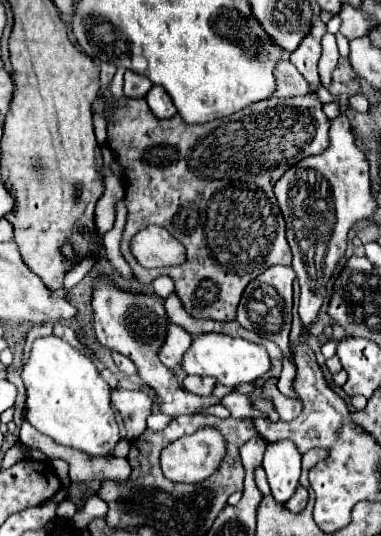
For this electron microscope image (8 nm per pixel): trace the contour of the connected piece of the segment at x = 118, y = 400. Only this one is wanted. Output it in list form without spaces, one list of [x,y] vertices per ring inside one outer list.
[[[112,390],[110,404],[120,414],[126,429],[126,439],[135,440],[146,429],[146,418],[152,412],[152,400],[138,390]]]

